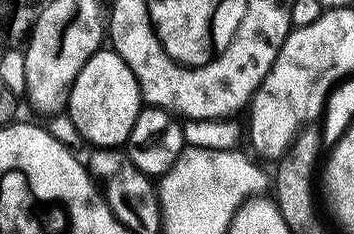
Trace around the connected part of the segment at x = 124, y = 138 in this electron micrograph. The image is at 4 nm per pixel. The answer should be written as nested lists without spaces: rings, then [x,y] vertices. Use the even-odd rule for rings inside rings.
[[[110,47],[99,49],[92,59],[88,59],[88,63],[84,63],[80,75],[76,75],[74,85],[70,88],[70,121],[90,147],[118,149],[125,146],[143,108],[142,92],[136,83],[136,75],[132,75],[128,63],[124,63],[124,59],[120,59],[120,55]]]

